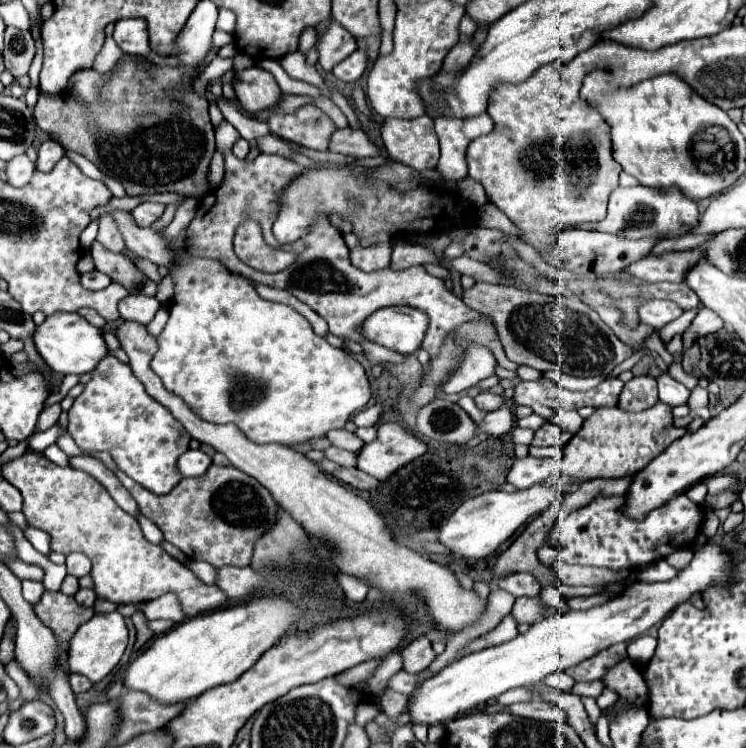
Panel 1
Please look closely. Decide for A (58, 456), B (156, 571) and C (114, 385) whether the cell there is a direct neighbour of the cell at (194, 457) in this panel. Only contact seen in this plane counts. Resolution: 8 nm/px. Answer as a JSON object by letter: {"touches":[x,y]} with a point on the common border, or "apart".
{"A":"apart","B":"apart","C":{"touches":[177,465]}}

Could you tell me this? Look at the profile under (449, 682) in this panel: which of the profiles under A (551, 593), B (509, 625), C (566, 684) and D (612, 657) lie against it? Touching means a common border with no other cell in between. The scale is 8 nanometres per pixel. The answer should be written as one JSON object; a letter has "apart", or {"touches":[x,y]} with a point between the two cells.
{"A":{"touches":[560,611]},"B":{"touches":[491,645]},"C":{"touches":[551,673]},"D":{"touches":[596,653]}}

